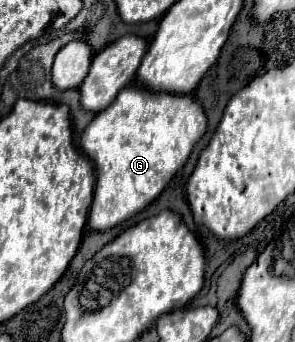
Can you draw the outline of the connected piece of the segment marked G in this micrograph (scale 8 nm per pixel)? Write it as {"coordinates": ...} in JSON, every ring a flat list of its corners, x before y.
{"coordinates":[[128,86,86,126,80,146,96,168,94,200,88,214,92,230,110,230,154,202,184,166,206,130,206,116,192,96,156,94]]}

